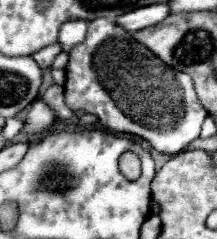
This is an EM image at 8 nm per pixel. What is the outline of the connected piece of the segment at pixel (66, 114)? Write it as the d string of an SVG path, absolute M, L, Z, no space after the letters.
M52 84L42 96L40 100L44 100L44 104L48 104L48 108L52 108L52 112L56 114L56 118L68 120L74 117L74 112L64 104L64 88L58 84Z

